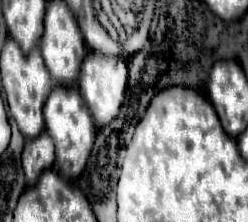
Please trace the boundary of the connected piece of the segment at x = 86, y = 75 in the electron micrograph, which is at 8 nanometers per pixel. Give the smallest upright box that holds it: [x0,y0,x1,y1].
[77,51,127,127]

